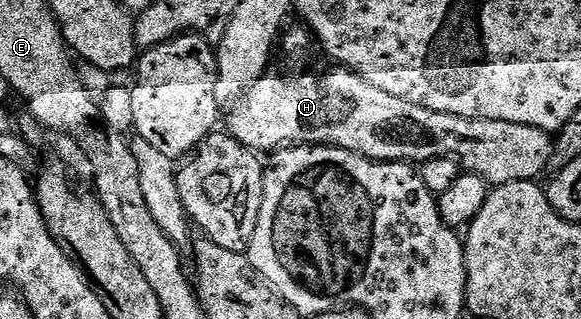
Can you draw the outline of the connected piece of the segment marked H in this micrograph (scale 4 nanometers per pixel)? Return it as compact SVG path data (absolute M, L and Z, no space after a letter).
M334 67L331 73L326 73L323 77L298 77L295 81L285 81L282 77L277 77L274 71L267 72L259 81L255 83L249 91L239 99L238 104L229 110L230 126L228 132L231 137L235 137L245 149L253 151L255 154L265 155L273 154L275 151L287 148L292 145L331 145L337 149L347 149L353 153L359 153L365 157L370 157L373 161L405 161L407 163L421 163L432 159L433 157L455 157L463 170L480 175L491 186L503 185L504 183L516 183L517 181L533 181L541 178L541 173L546 168L551 168L552 158L554 156L554 142L551 134L545 133L543 129L528 127L520 123L508 123L507 121L481 121L471 117L461 117L460 115L448 115L440 111L428 111L428 107L420 107L416 103L408 103L396 95L388 95L380 87L368 83L359 73L351 73L345 67Z

